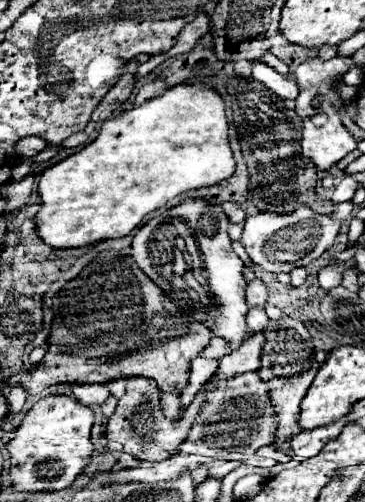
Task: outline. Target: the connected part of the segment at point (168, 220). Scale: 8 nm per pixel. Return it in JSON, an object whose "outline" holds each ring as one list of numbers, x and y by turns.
{"outline":[[186,199,170,211,152,217,138,229,132,241,132,257,138,267,166,293,166,297,172,299,172,303,202,299,198,307,188,309,186,313,194,317,194,321,206,325,212,335,236,345,242,343,248,333,248,303,244,295,244,263,232,251,228,225,230,221,220,207,200,199]]}

